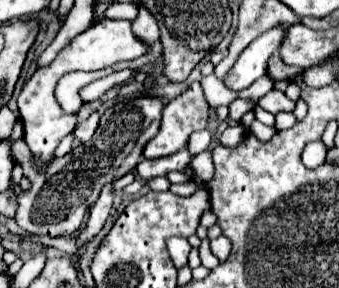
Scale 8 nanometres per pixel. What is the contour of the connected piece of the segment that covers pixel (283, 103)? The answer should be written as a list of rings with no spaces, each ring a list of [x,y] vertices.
[[[272,88],[266,96],[262,96],[258,100],[258,106],[268,110],[270,114],[278,114],[278,112],[292,112],[296,104],[290,98],[286,98],[284,92],[278,92],[278,90]]]

